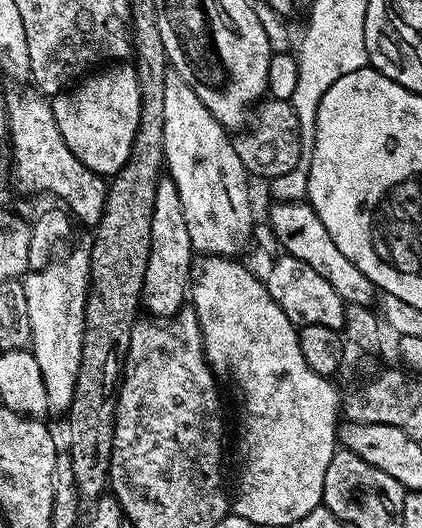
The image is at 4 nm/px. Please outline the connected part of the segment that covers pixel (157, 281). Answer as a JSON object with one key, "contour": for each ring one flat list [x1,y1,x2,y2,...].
{"contour":[[162,177,155,189,155,211,151,213,151,249,152,255,147,257,147,273,143,277,141,301,146,311,153,317,172,317,186,306,187,296,191,291,191,276,193,274,193,261,195,252,191,245,191,233,187,233,187,221,183,218,183,201,179,201,179,189,175,181]]}

